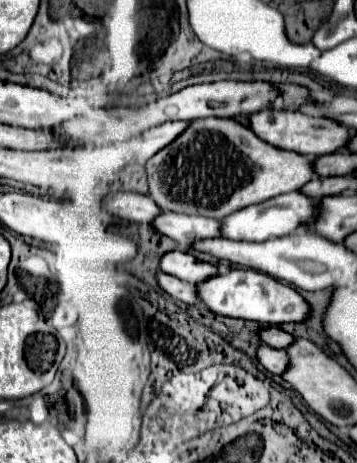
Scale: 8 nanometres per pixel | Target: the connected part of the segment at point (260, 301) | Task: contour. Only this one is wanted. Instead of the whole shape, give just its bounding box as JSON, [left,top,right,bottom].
[196,268,310,324]

